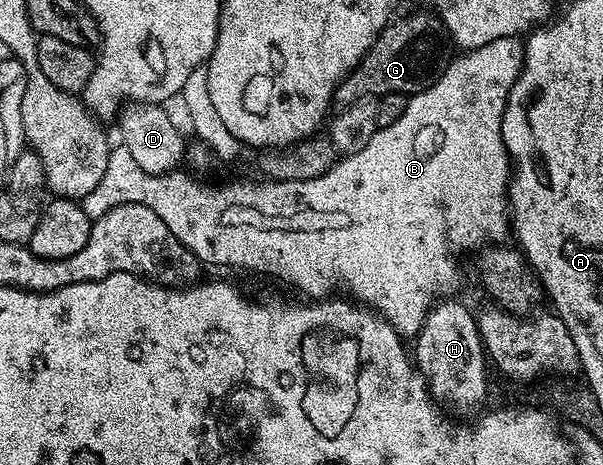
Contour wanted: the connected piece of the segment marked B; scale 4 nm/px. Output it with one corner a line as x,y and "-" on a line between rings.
518,38
498,39
489,41
489,45
481,45
476,51
468,51
452,58
445,73
433,85
429,85
424,91
418,91
416,95
410,96
405,113
389,125
388,128
379,128
373,133
369,145
352,155
340,158
329,173
312,179
294,179
293,181
262,181
263,183
227,183
224,187
206,187
195,179
180,173
168,173
165,175
154,175
145,173
137,161
133,161
133,153
122,145
112,146
109,153
109,165
105,169
105,177
97,184
97,189
89,193
81,200
85,213
93,221
105,217
109,209
117,205
145,205
145,209
153,209
165,225
169,225
169,233
181,241
187,249
199,258
200,264
212,263
215,267
248,267
251,271
264,271
267,275
280,275
288,279
299,291
304,291
307,297
323,297
328,294
330,287
347,286
346,294
352,300
366,305
372,311
383,316
385,322
393,325
393,329
401,336
414,337
423,328
425,317
432,309
437,297
447,297
451,290
459,283
459,258
466,253
467,247
486,248
488,245
499,245
513,227
513,219
509,214
509,188
513,178
513,164
507,153
507,146
501,133
501,121
505,113
505,105
509,93
519,76
519,70
523,68
523,43

